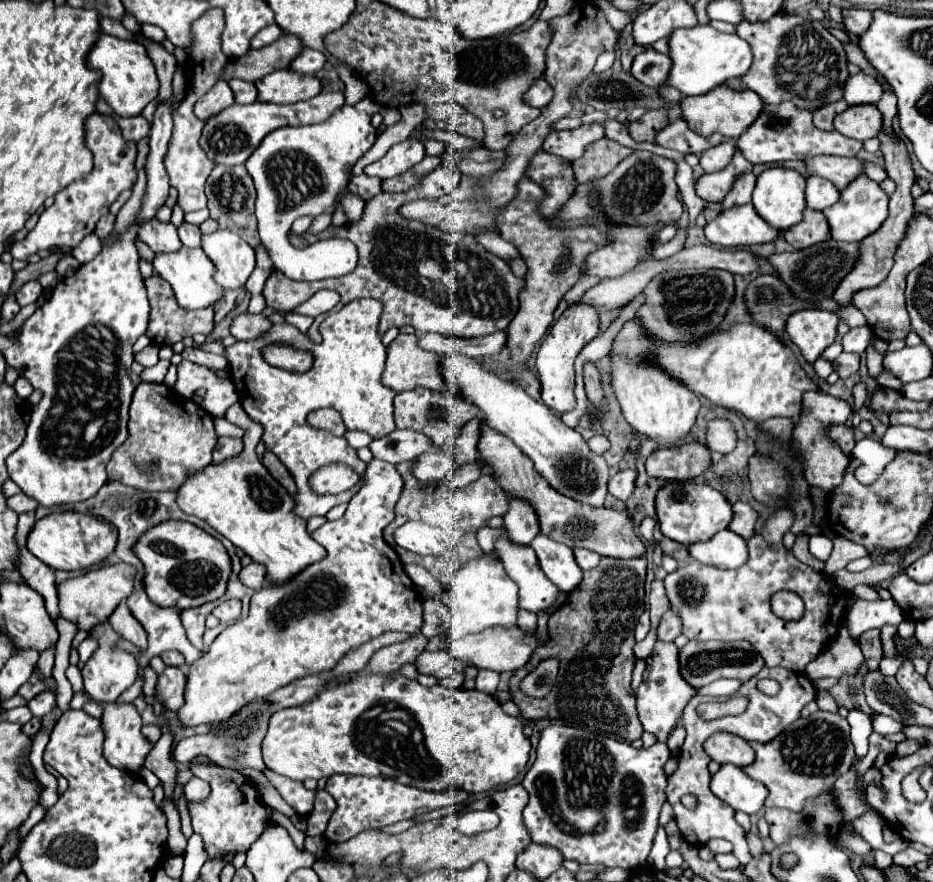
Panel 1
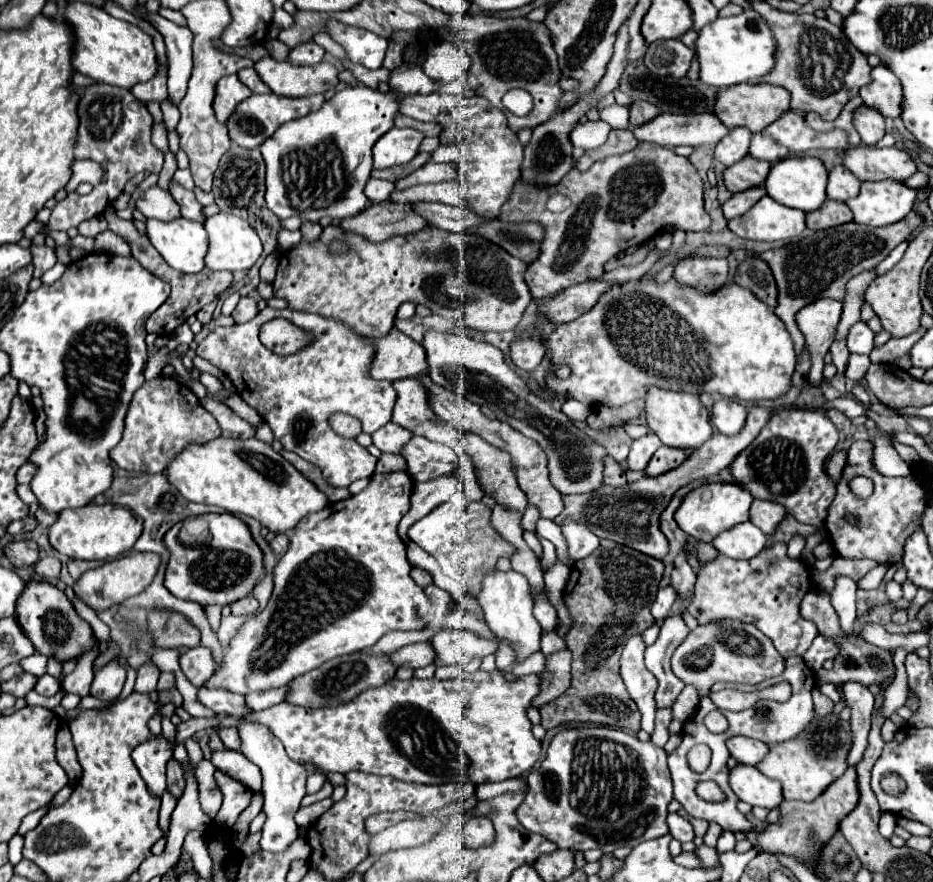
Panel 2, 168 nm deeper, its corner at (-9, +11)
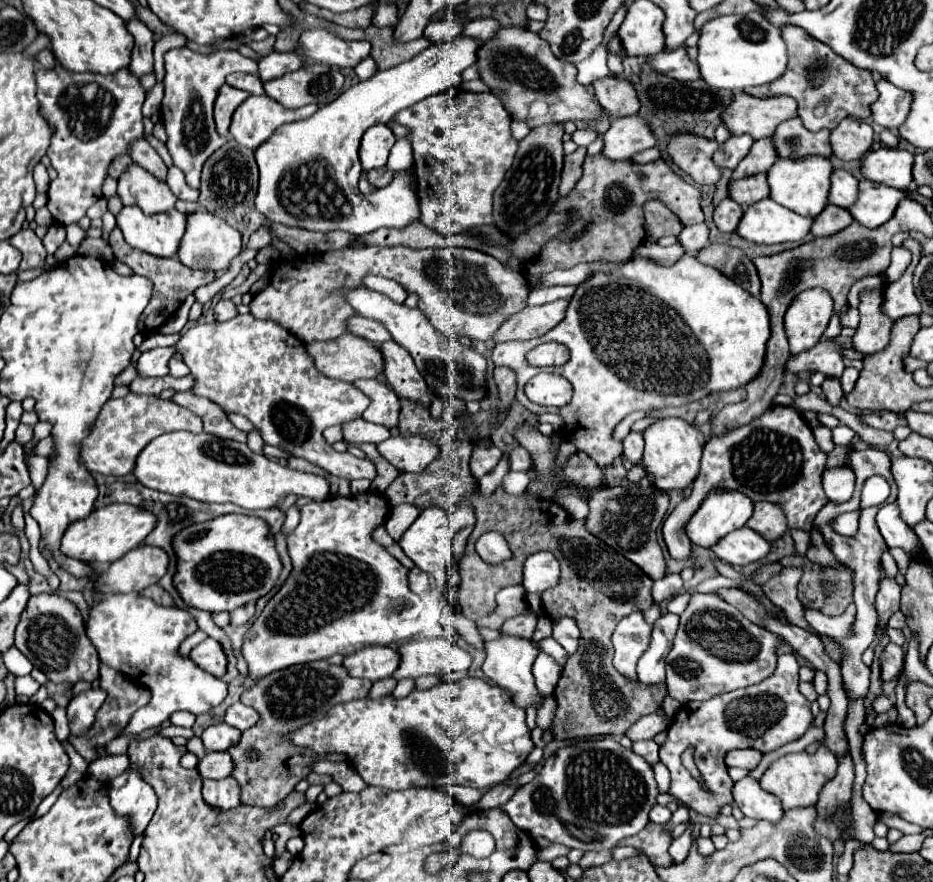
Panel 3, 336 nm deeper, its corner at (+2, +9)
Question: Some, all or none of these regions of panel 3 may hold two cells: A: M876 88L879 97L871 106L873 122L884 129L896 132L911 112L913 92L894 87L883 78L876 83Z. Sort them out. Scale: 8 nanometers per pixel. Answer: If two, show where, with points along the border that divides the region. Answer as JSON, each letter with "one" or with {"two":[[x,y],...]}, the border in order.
{"A":"one"}

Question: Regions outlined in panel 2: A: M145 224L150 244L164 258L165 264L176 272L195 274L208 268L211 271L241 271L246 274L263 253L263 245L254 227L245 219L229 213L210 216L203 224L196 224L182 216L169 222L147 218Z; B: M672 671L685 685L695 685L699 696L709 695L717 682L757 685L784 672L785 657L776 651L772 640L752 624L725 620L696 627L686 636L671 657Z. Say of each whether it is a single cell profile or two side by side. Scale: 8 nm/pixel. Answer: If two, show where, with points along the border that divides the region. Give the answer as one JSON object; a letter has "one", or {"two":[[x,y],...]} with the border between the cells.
{"A":{"two":[[203,223],[203,228],[208,237],[207,252],[204,258],[206,267]]},"B":"one"}

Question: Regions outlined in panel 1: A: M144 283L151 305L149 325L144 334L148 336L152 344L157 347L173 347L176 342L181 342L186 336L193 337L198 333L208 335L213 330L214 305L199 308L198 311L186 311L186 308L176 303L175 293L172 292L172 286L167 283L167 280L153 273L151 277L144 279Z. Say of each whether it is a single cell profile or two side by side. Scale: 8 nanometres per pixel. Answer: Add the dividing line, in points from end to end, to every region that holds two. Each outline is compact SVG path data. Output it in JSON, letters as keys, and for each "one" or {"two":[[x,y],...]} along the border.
{"A":"one"}

